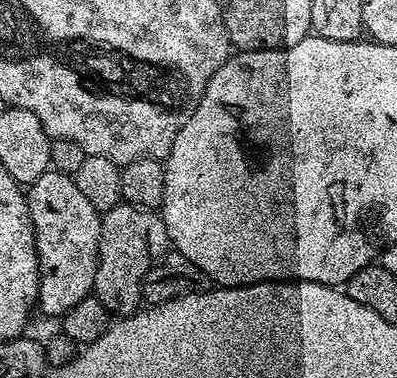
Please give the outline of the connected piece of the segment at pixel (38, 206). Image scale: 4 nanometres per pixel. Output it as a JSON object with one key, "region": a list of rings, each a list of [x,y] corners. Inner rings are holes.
{"region":[[[54,170],[41,174],[25,193],[39,258],[37,306],[45,315],[61,318],[77,302],[92,295],[99,261],[101,214],[77,190],[72,177]]]}

